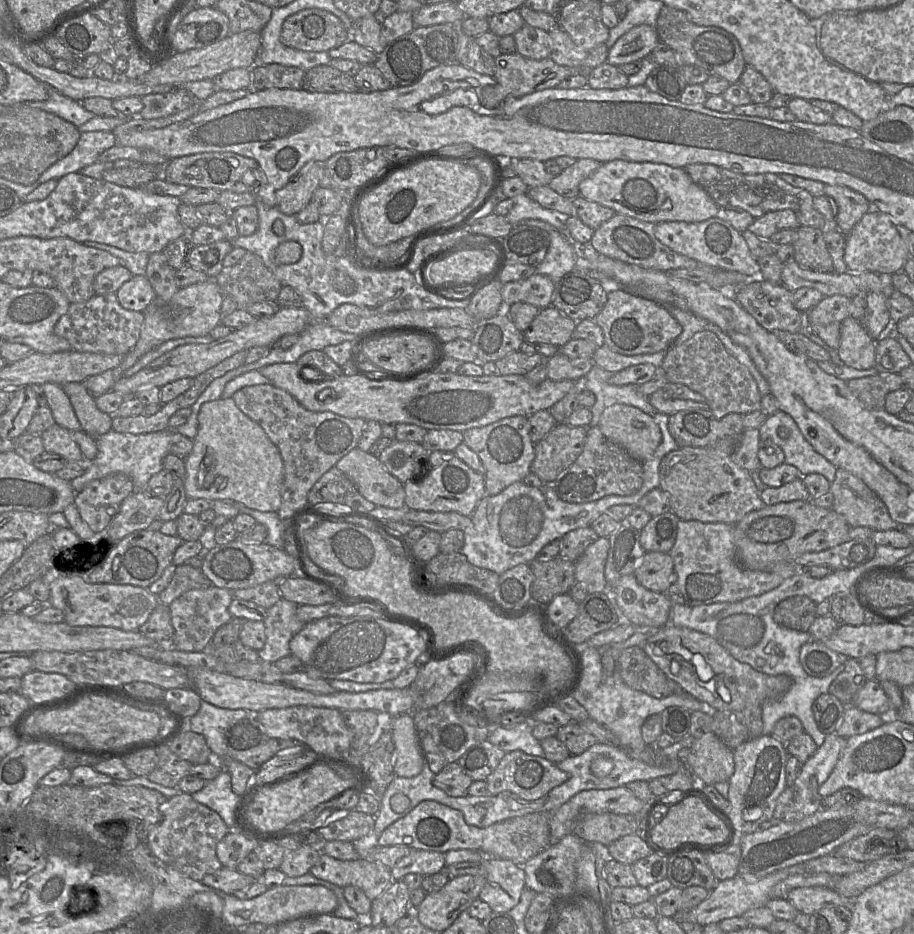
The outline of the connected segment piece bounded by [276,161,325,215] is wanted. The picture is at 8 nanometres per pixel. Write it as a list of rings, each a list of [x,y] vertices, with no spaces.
[[[308,161],[283,188],[277,191],[276,206],[282,213],[296,215],[311,201],[312,194],[319,187],[319,163],[325,162]]]

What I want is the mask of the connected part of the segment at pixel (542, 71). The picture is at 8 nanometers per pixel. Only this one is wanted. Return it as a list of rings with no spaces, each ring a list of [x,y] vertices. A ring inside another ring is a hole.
[[[599,45],[589,51],[582,67],[570,67],[559,65],[551,58],[544,58],[541,60],[534,60],[527,58],[518,52],[510,54],[501,54],[495,57],[495,73],[494,78],[496,84],[492,86],[485,86],[476,90],[481,104],[488,108],[494,109],[499,107],[502,102],[508,97],[521,97],[531,94],[536,91],[541,91],[548,88],[555,88],[559,83],[572,75],[578,73],[585,73],[586,70],[603,64],[607,59],[607,48],[605,45]]]

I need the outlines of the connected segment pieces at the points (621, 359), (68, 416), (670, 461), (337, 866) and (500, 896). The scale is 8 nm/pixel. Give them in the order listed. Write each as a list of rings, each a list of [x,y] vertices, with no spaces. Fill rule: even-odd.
[[[606,344],[597,347],[592,360],[593,365],[598,366],[608,372],[615,373],[630,366],[639,364],[653,364],[655,367],[661,367],[666,351],[660,351],[652,354],[640,354],[626,356],[613,352]]]
[[[45,383],[41,387],[55,423],[70,432],[82,430],[74,408],[62,386],[56,383]]]
[[[679,447],[663,457],[659,467],[659,488],[664,491],[671,505],[671,512],[684,521],[735,525],[749,512],[765,506],[749,471],[738,466],[732,456],[714,449],[702,447]]]
[[[322,852],[309,873],[341,888],[358,887],[371,901],[379,897],[393,882],[391,869],[380,862],[361,858],[342,861]]]
[[[484,856],[480,861],[460,862],[446,866],[446,871],[450,878],[463,875],[482,876],[485,879],[485,885],[479,894],[479,899],[487,903],[494,912],[508,913],[519,903],[526,887],[523,867],[510,860]]]

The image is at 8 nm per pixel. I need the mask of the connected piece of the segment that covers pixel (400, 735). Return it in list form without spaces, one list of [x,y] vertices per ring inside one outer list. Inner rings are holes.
[[[404,714],[386,720],[394,744],[395,776],[411,778],[417,776],[425,765],[412,714]]]

